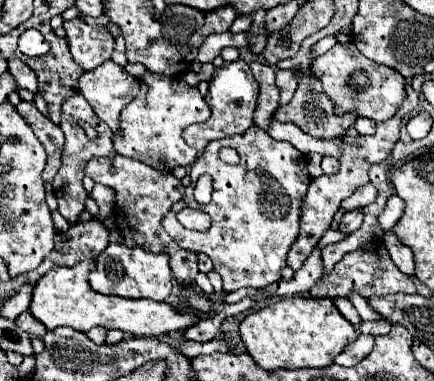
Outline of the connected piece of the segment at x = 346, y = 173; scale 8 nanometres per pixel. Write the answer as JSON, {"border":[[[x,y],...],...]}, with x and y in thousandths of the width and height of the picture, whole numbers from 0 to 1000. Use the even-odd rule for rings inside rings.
{"border":[[[945,213],[935,218],[935,260],[926,265],[926,276],[917,281],[912,302],[885,323],[871,323],[871,339],[862,354],[848,354],[848,360],[774,360],[774,365],[728,365],[728,360],[714,360],[710,349],[700,349],[691,333],[673,328],[673,323],[641,323],[636,312],[627,312],[627,328],[622,328],[622,360],[627,365],[650,365],[650,370],[664,370],[673,375],[687,396],[700,407],[714,402],[733,402],[747,412],[747,407],[760,407],[770,417],[783,423],[783,454],[774,459],[742,459],[733,470],[719,470],[714,491],[710,491],[710,507],[700,517],[700,533],[696,533],[696,564],[691,564],[691,617],[682,627],[682,638],[673,643],[668,664],[664,664],[664,696],[687,711],[700,690],[700,680],[719,664],[719,654],[728,648],[728,633],[747,617],[747,606],[760,601],[760,585],[774,564],[774,554],[783,549],[783,533],[788,522],[806,517],[829,486],[843,486],[848,480],[848,444],[857,428],[880,428],[894,417],[894,407],[903,402],[912,370],[917,370],[917,354],[922,354],[922,318],[935,297],[949,297],[954,286],[963,281],[963,244],[949,234]],[[705,591],[714,596],[710,601],[710,617],[705,617]]]}

